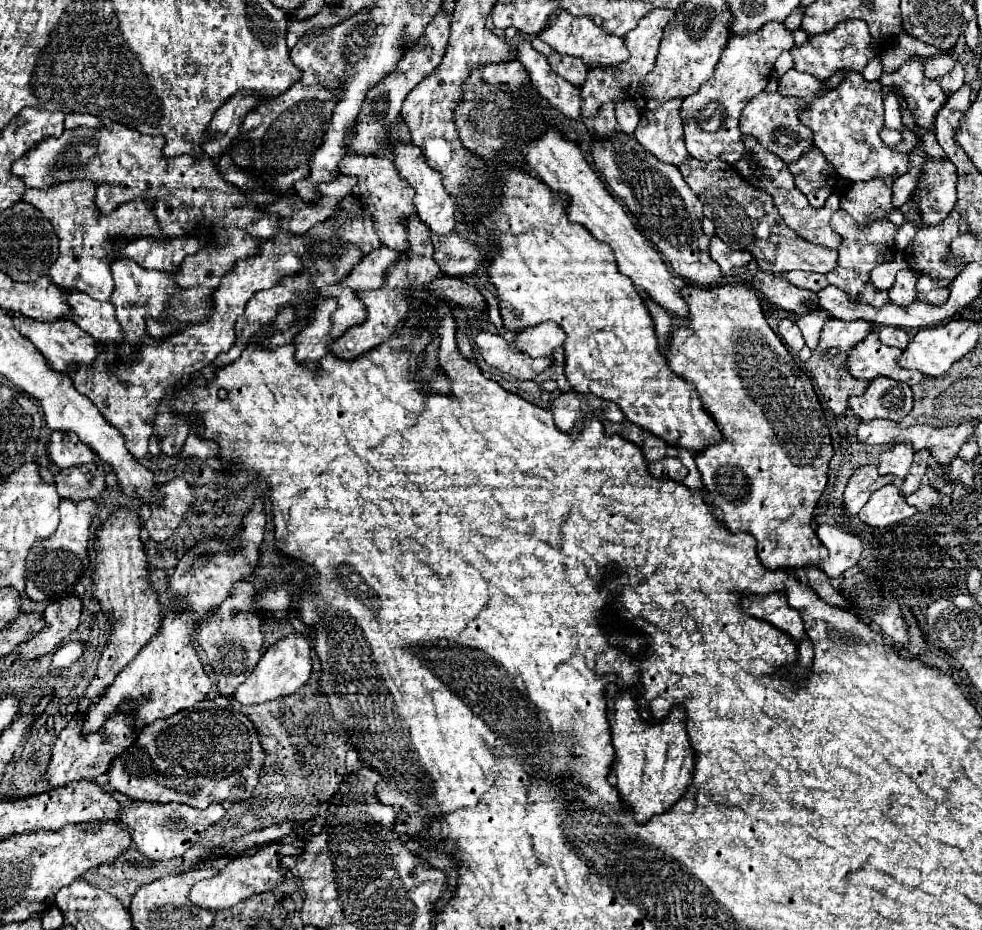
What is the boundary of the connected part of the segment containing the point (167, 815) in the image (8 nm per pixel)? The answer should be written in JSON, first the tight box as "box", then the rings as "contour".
{"box":[119,801,225,861],"contour":[[[133,801],[129,805],[129,809],[121,811],[119,821],[121,821],[121,825],[125,825],[131,831],[131,839],[133,839],[137,851],[143,853],[149,861],[171,861],[171,859],[183,857],[183,853],[199,841],[201,833],[209,825],[219,823],[223,817],[225,817],[225,809],[219,803],[211,803],[207,809],[195,809],[195,807],[189,807],[185,803],[167,803],[165,805],[165,803],[151,803],[151,801]]]}

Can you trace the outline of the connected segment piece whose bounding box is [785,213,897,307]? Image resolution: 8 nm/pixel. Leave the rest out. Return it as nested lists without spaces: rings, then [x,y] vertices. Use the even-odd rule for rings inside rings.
[[[848,214],[836,217],[833,221],[833,231],[841,235],[841,245],[839,245],[839,263],[837,269],[833,273],[825,273],[825,275],[817,275],[817,273],[801,273],[801,271],[793,271],[793,273],[785,273],[785,279],[789,283],[793,283],[795,287],[801,289],[809,289],[809,291],[817,291],[823,289],[827,285],[835,285],[841,291],[845,291],[853,301],[859,303],[867,303],[873,307],[883,307],[889,303],[889,291],[885,289],[875,289],[875,285],[871,285],[871,271],[879,265],[879,261],[883,263],[885,253],[891,255],[891,251],[895,249],[895,231],[897,227],[889,221],[889,219],[881,219],[880,221],[869,221],[863,228],[857,227],[857,223],[852,222]]]

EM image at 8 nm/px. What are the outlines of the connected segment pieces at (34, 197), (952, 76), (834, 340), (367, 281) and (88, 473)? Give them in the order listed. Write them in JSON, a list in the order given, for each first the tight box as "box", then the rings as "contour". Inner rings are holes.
[{"box":[23,179,165,301],"contour":[[[75,179],[75,181],[65,181],[65,183],[57,183],[51,185],[49,189],[27,189],[23,193],[23,201],[35,205],[41,213],[45,213],[45,217],[49,217],[57,237],[59,237],[59,257],[53,263],[53,267],[49,269],[48,277],[53,285],[67,289],[67,291],[85,291],[89,297],[99,299],[99,301],[109,301],[111,291],[113,291],[113,277],[111,277],[111,259],[119,253],[119,249],[139,237],[155,237],[155,239],[165,239],[159,233],[159,225],[153,217],[151,211],[151,201],[145,199],[135,199],[133,203],[125,203],[121,205],[117,211],[113,211],[111,215],[101,215],[97,213],[95,207],[95,183],[89,179]]]},{"box":[939,57,965,95],"contour":[[[955,57],[953,69],[951,69],[947,75],[943,75],[939,83],[941,83],[941,89],[943,89],[947,95],[955,93],[955,91],[965,83],[965,73],[963,73],[963,65],[961,65],[959,57]]]},{"box":[805,317,877,415],"contour":[[[829,317],[829,321],[825,321],[825,325],[823,325],[823,333],[821,333],[821,341],[819,341],[817,349],[813,351],[811,359],[805,363],[811,381],[819,387],[819,391],[821,391],[823,399],[827,401],[829,409],[833,413],[837,413],[837,415],[841,415],[847,409],[847,397],[865,393],[865,389],[869,385],[869,381],[863,381],[863,379],[853,377],[845,369],[845,365],[847,365],[847,357],[849,357],[851,349],[857,347],[857,343],[861,343],[875,329],[877,329],[877,325],[871,323],[871,321],[865,321],[865,319],[859,319],[859,321],[843,321],[843,319]]]},{"box":[339,247,403,293],"contour":[[[381,247],[369,255],[365,255],[353,269],[349,275],[345,275],[339,285],[341,287],[349,287],[355,293],[363,293],[369,289],[381,289],[385,285],[385,273],[391,265],[395,265],[397,261],[401,261],[403,255],[395,253],[389,247]]]},{"box":[55,463,107,501],"contour":[[[101,463],[79,465],[77,469],[63,469],[59,471],[55,485],[61,499],[83,501],[83,499],[97,499],[107,489],[105,485],[105,469]]]}]

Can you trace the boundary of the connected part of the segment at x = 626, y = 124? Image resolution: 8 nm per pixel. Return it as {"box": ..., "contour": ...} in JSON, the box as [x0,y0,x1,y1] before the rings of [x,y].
{"box":[615,101,639,135],"contour":[[[627,101],[625,105],[617,105],[615,107],[615,115],[617,115],[617,123],[619,123],[619,131],[625,135],[631,135],[639,123],[639,111],[635,107],[633,101]]]}

